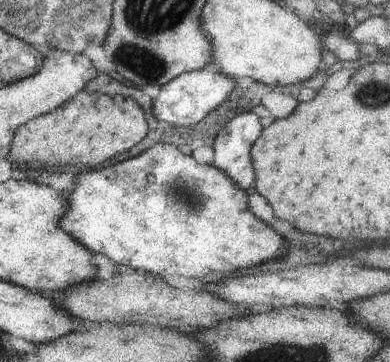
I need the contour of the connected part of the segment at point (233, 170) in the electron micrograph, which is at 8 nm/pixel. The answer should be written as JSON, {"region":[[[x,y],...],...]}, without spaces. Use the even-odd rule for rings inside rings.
{"region":[[[251,111],[236,114],[215,135],[212,165],[223,171],[241,190],[254,181],[250,148],[262,131],[259,118]]]}

